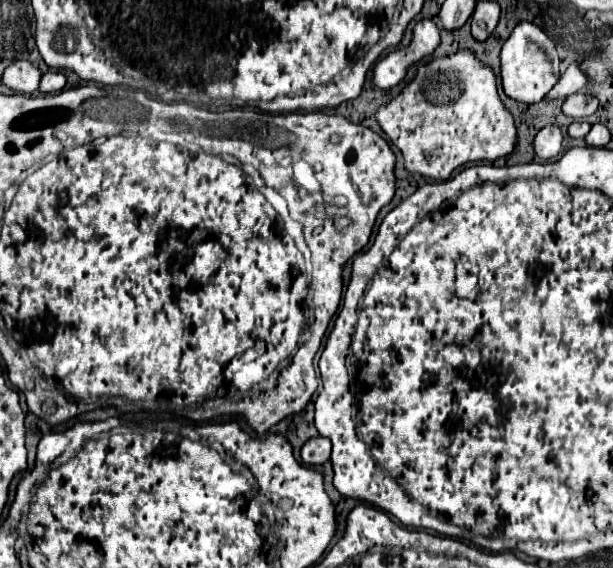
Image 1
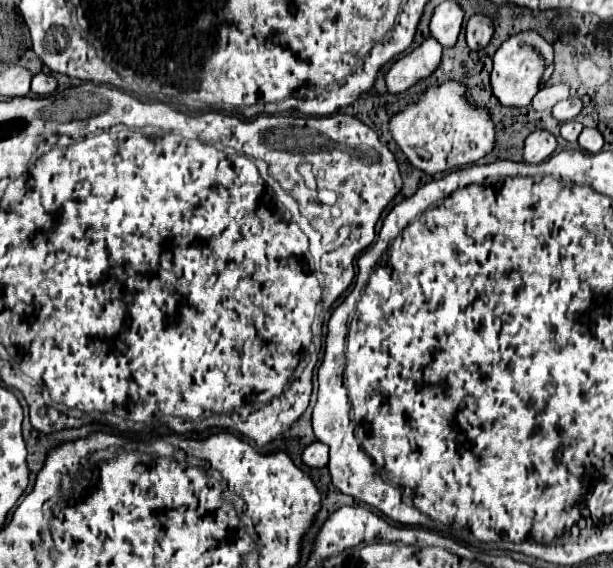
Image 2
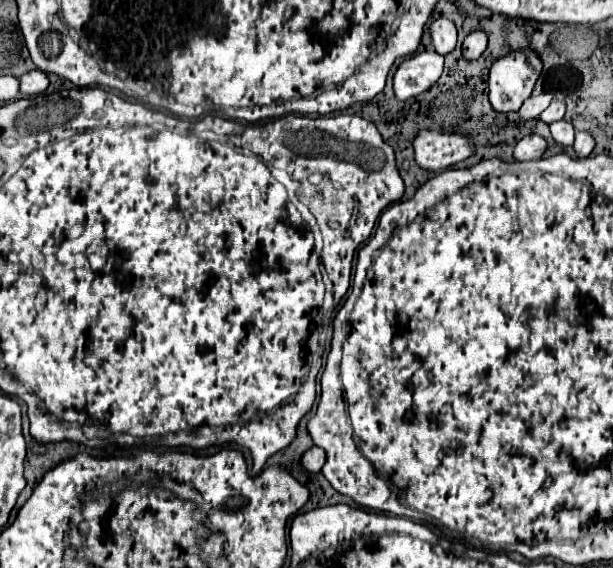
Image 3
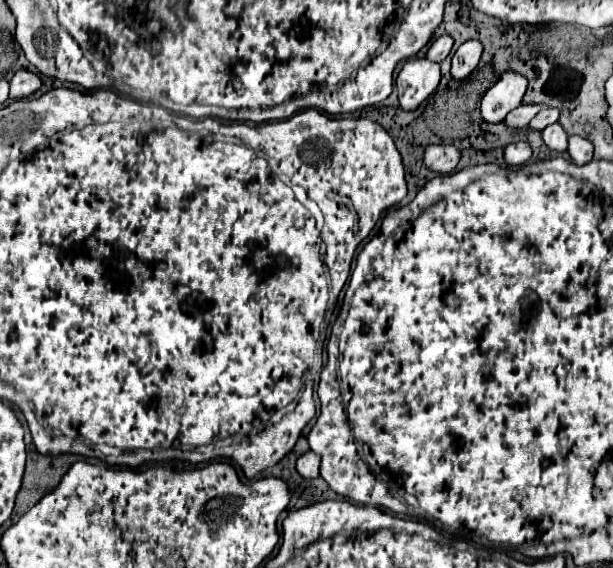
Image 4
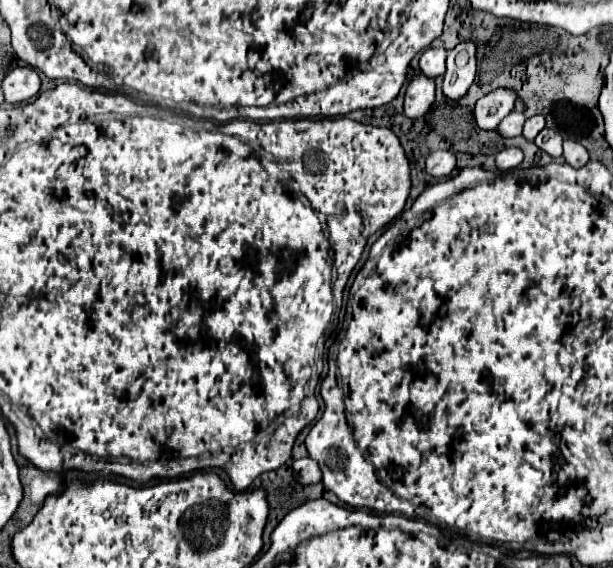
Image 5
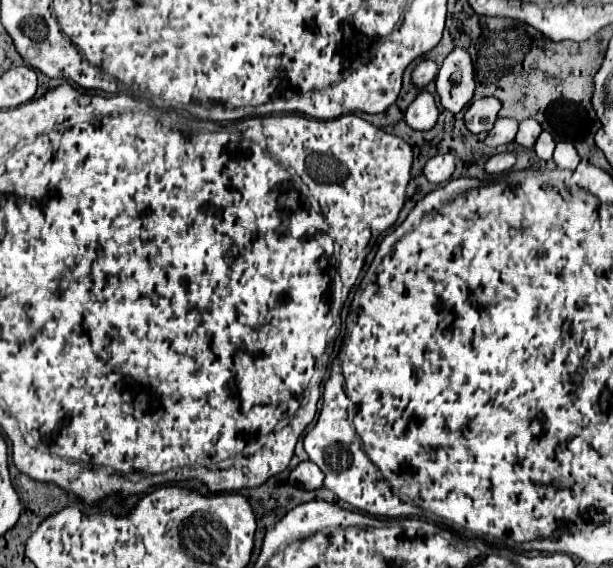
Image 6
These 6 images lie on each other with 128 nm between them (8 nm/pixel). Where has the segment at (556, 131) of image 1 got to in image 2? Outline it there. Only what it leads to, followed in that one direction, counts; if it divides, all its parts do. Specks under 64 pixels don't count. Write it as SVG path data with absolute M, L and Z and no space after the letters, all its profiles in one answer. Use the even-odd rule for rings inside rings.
M534 130L528 138L526 138L526 146L524 146L524 160L530 164L536 162L544 162L546 158L552 156L552 152L556 150L556 138L548 132L548 130Z

